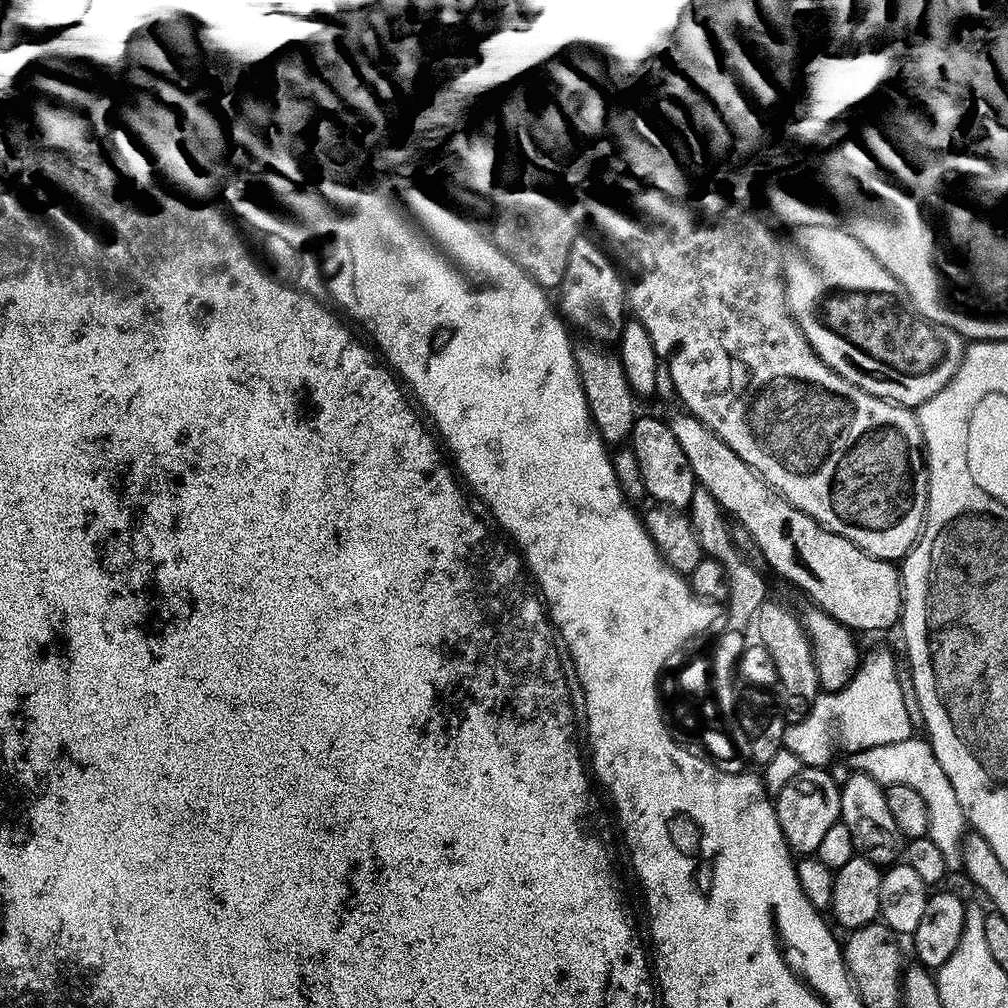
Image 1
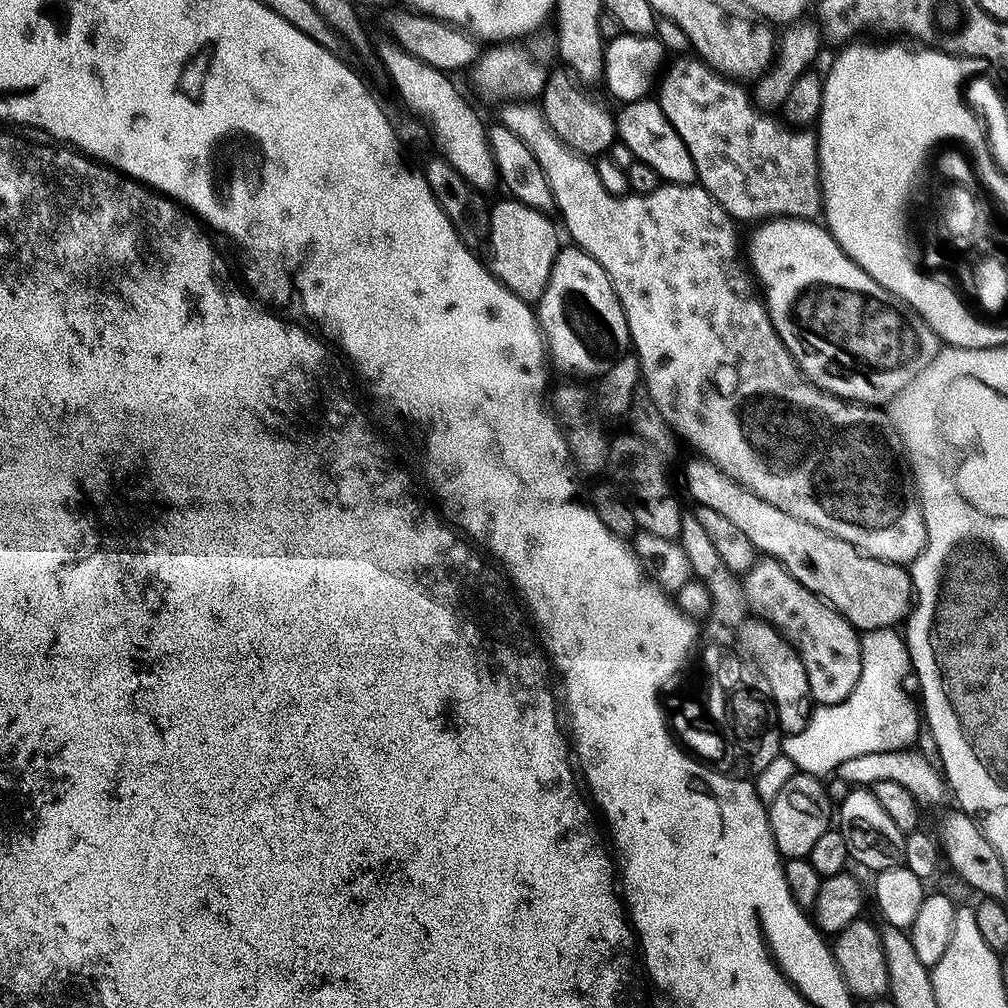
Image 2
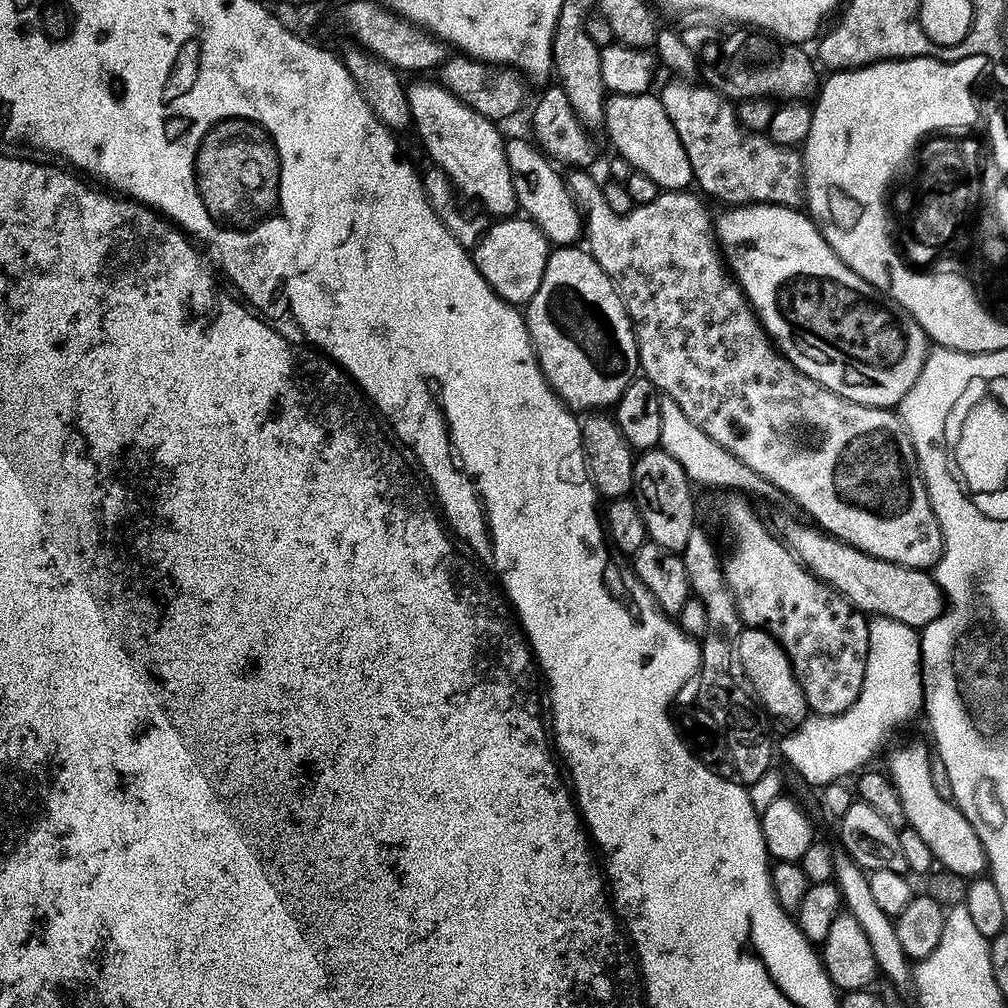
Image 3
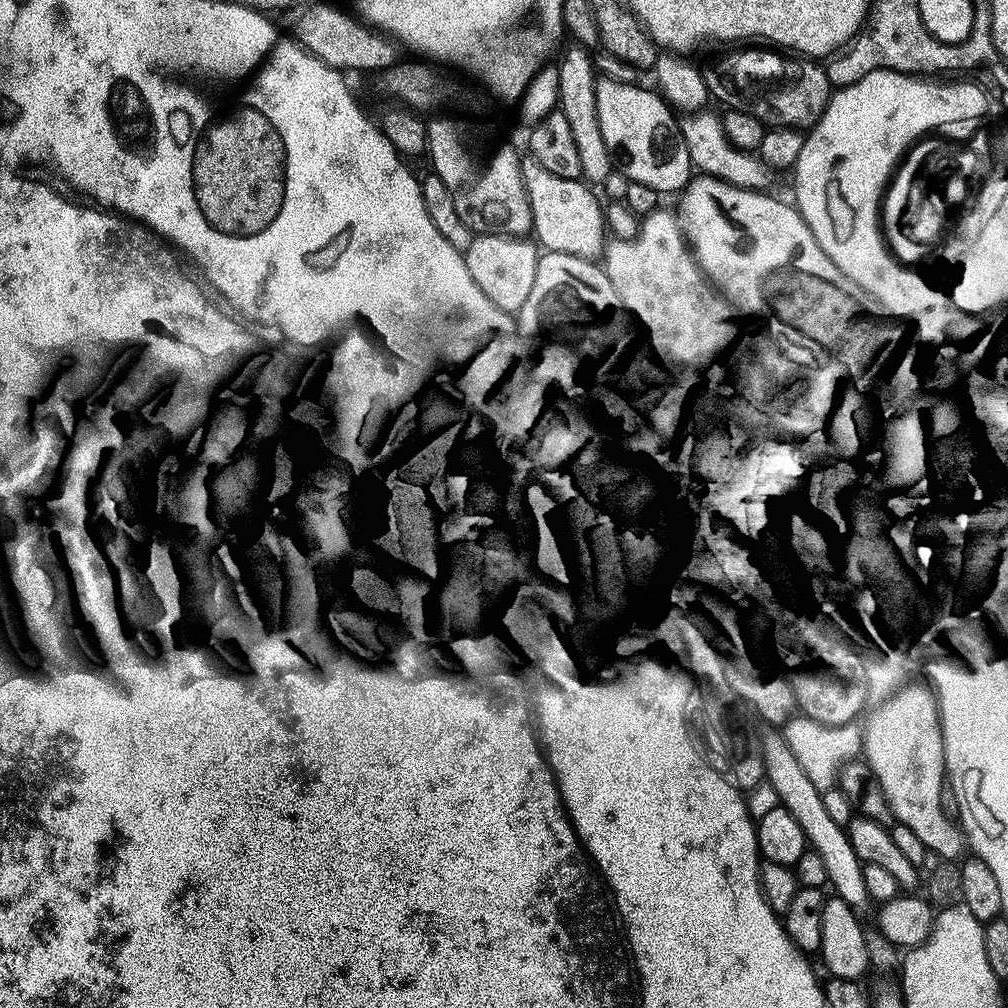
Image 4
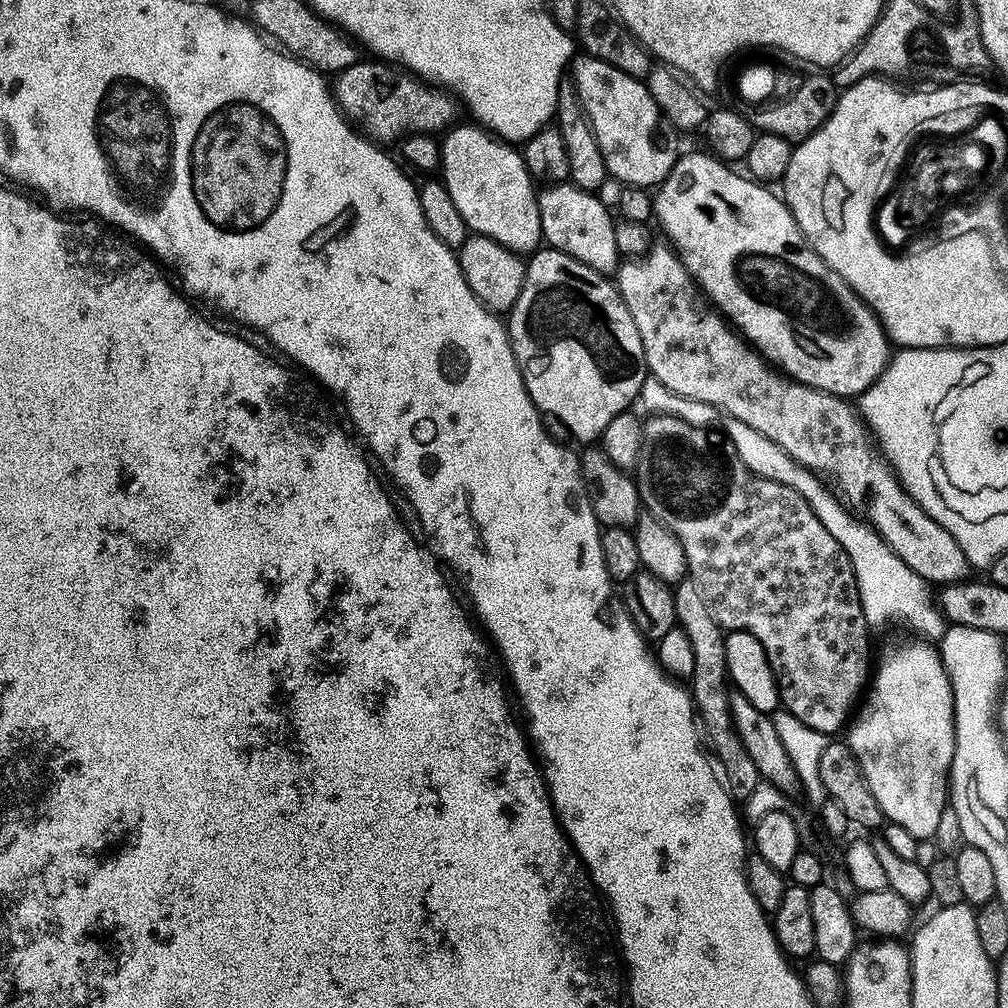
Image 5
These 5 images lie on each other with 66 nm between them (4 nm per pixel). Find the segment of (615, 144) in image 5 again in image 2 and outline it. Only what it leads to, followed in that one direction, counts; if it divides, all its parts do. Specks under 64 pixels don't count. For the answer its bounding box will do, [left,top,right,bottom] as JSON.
[615,98,696,184]

